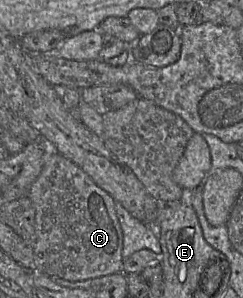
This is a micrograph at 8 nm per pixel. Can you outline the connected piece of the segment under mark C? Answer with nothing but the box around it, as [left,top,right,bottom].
[27,148,123,281]

